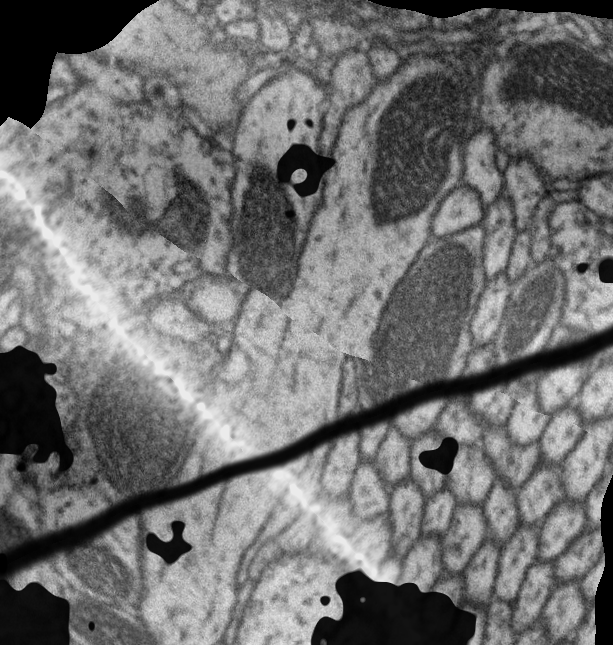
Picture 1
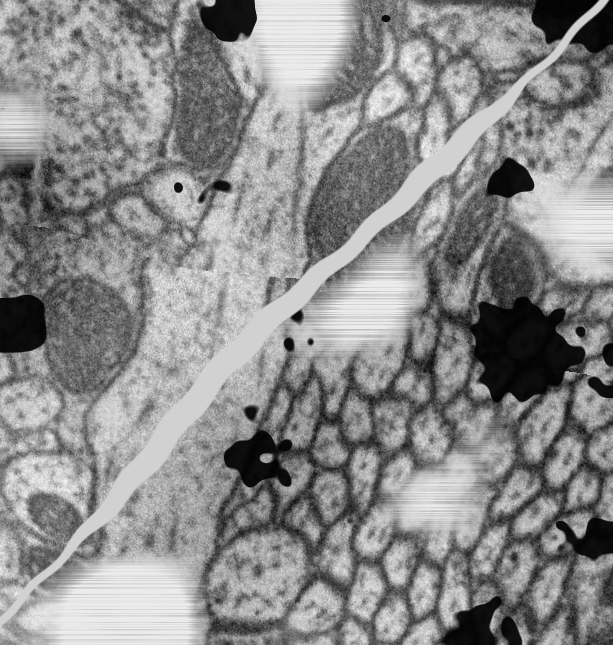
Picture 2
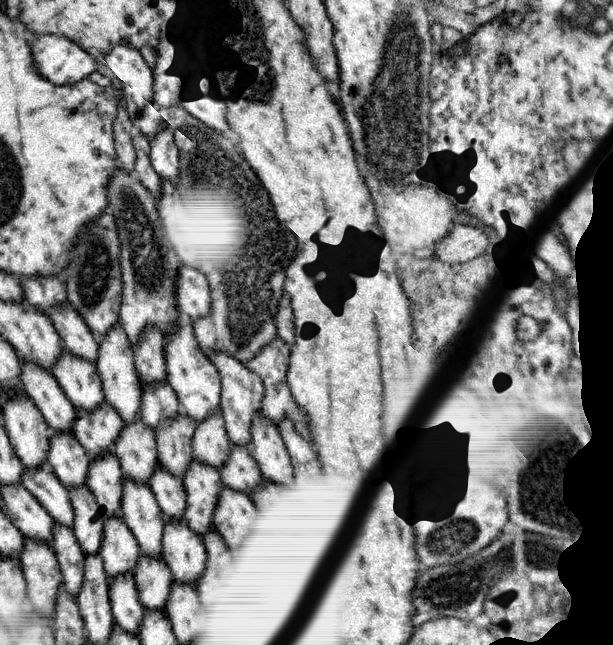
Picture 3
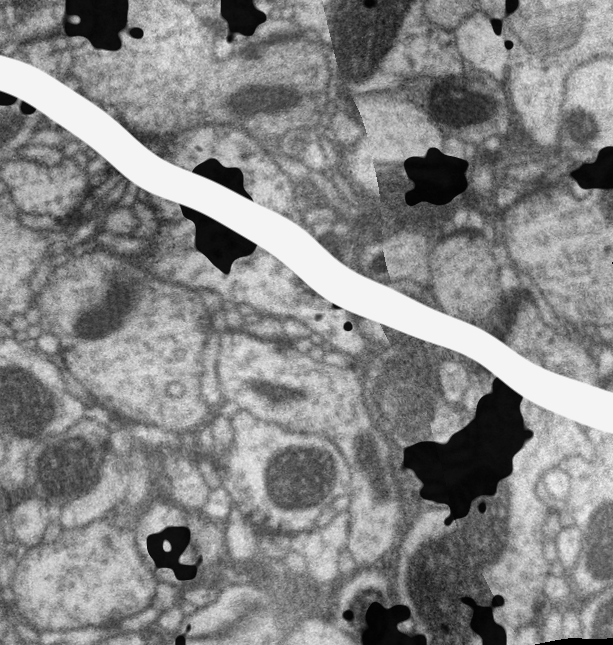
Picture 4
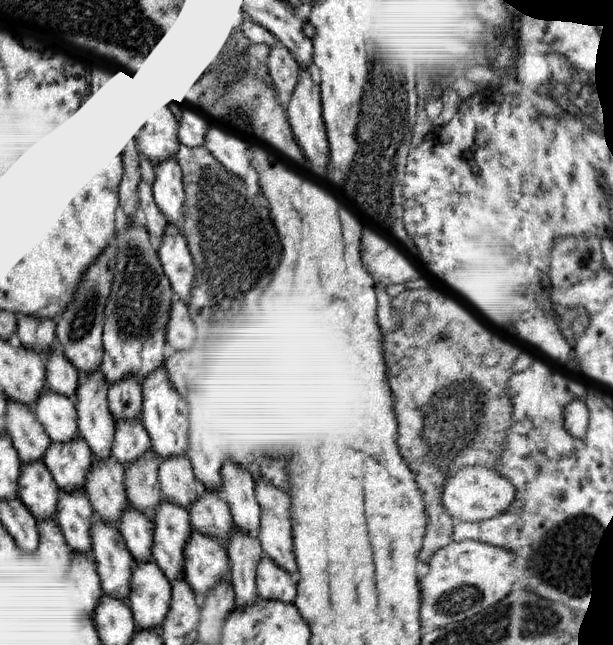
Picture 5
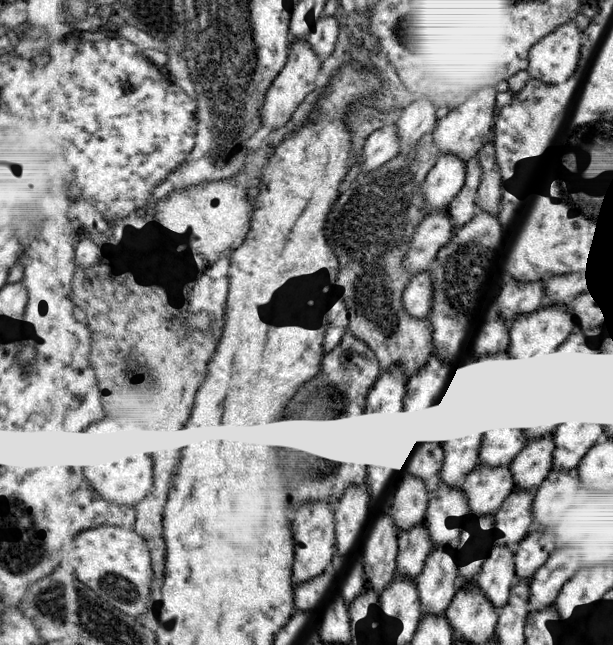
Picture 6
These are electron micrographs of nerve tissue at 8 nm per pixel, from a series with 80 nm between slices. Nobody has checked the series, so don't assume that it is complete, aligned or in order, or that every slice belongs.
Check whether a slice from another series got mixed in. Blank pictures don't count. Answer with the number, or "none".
4

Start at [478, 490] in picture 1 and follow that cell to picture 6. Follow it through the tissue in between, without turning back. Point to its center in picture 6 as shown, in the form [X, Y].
[448, 508]

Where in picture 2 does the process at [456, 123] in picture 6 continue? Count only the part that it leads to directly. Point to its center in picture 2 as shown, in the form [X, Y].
[460, 82]

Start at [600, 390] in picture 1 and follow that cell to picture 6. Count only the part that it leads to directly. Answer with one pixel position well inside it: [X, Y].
[533, 336]

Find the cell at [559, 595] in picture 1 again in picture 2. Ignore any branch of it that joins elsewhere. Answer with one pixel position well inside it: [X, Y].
[522, 558]

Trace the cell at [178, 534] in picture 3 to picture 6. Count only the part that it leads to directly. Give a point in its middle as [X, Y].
[401, 611]

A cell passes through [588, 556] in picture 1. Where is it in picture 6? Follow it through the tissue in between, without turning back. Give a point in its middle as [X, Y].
[564, 562]

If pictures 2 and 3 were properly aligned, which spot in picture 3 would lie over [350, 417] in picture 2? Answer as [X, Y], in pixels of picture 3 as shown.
[215, 427]

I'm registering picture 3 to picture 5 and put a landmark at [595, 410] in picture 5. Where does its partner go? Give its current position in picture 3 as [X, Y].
[547, 320]

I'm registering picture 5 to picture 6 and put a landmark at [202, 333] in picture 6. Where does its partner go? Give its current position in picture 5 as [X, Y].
[395, 361]

